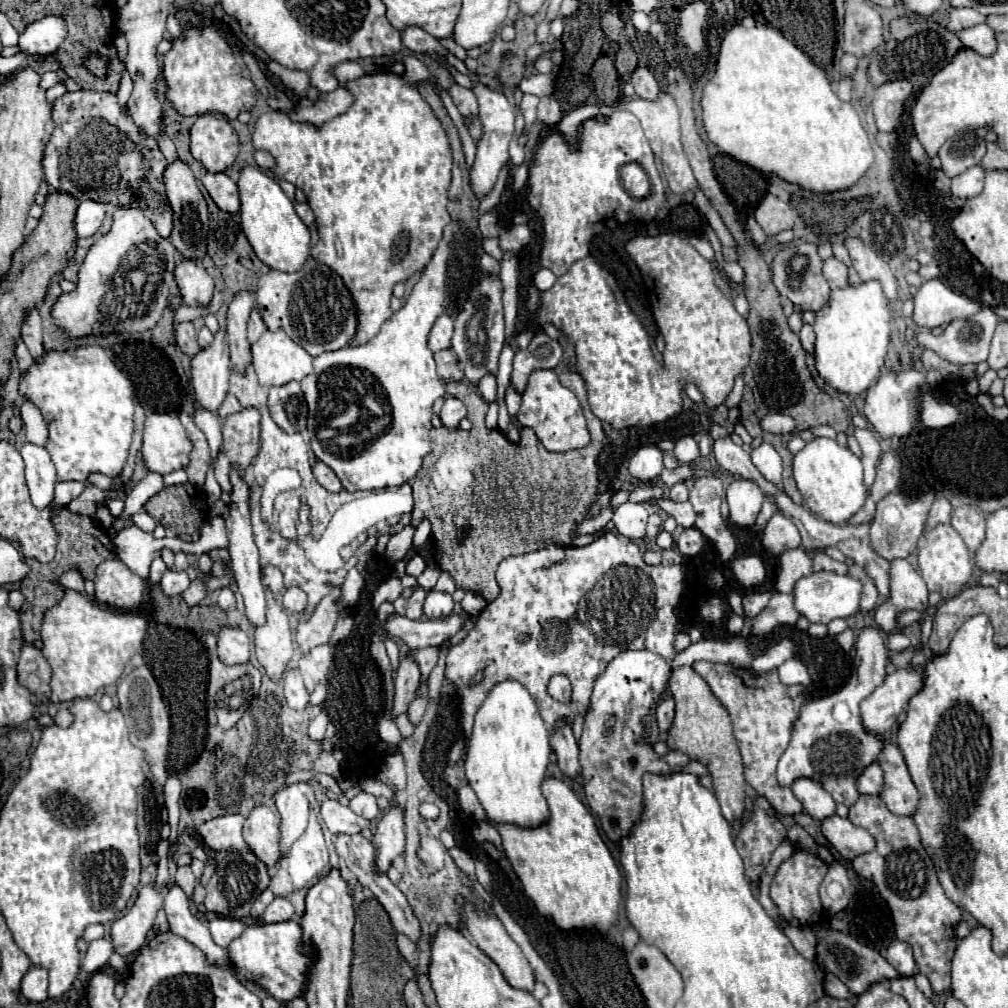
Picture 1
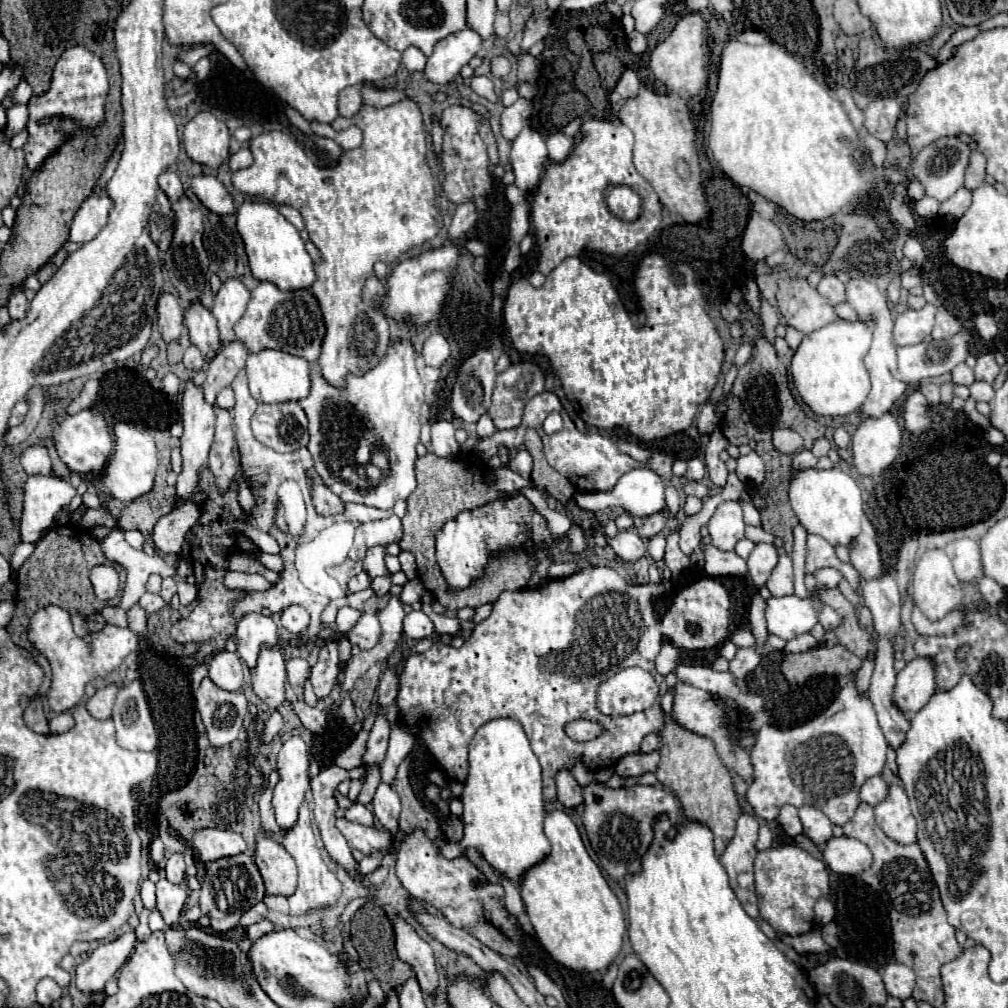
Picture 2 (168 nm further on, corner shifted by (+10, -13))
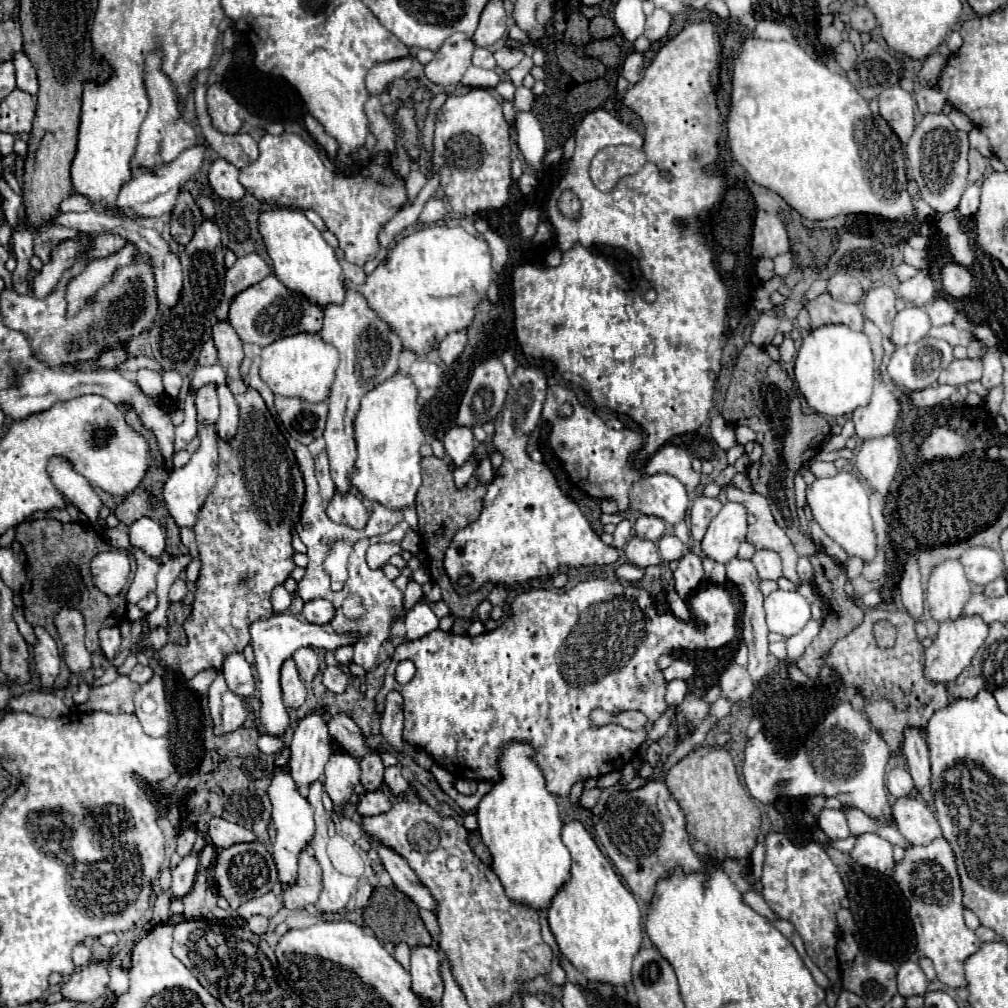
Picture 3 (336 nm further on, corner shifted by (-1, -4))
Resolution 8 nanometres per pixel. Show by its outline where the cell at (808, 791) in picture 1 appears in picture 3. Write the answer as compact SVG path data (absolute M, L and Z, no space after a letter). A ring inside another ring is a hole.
M822 809L818 817L818 827L830 837L830 839L846 839L850 835L848 821L842 811L838 809Z

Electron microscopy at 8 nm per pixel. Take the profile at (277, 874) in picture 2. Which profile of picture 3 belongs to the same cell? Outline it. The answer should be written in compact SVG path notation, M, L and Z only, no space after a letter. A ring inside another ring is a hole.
M304 851L300 855L300 877L296 885L292 885L288 893L282 893L284 905L288 909L304 909L318 901L320 891L322 891L322 869L318 861L308 851Z

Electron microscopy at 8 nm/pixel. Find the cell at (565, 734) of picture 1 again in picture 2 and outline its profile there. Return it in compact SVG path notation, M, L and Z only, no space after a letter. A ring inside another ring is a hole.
M559 770L555 774L555 784L557 784L557 800L565 804L565 808L573 808L583 802L583 790L569 770Z

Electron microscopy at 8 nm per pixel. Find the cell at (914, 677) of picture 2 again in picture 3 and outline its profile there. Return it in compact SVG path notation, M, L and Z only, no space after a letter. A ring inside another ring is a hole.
M980 615L962 617L960 621L956 621L956 625L952 623L940 625L934 643L926 649L926 677L930 681L944 681L944 683L954 681L970 665L976 649L984 643L986 637L988 637L988 623L984 623Z

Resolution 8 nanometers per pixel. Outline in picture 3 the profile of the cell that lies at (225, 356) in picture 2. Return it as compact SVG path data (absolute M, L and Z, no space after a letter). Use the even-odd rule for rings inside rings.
M206 385L196 393L196 413L198 423L212 425L218 419L218 397L216 397L216 385Z

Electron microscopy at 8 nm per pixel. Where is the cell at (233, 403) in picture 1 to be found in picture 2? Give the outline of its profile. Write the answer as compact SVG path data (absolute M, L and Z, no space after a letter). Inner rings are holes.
M225 388L225 390L221 390L221 394L217 394L217 406L219 408L231 410L233 404L235 404L235 398L233 398L233 390L231 388Z

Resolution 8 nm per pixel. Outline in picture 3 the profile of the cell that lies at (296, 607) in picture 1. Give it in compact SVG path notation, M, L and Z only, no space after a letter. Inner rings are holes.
M314 599L314 601L308 601L304 603L304 611L302 615L306 617L306 621L310 623L316 623L316 625L328 625L334 615L336 615L336 609L330 601L326 599Z

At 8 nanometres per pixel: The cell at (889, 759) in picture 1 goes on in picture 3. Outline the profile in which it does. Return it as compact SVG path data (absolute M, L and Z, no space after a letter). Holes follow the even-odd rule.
M900 797L892 805L894 823L898 831L912 843L912 845L928 845L934 839L942 837L942 829L934 817L934 813L924 805L922 799Z

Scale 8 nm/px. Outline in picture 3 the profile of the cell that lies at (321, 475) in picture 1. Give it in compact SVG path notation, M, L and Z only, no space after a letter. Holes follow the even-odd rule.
M336 493L334 499L330 501L330 507L326 513L334 523L350 525L352 529L364 529L368 523L368 517L370 517L366 507L354 493L348 493L348 495Z

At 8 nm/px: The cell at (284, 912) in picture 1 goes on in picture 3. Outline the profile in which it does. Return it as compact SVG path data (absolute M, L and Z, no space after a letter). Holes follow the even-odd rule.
M254 915L248 919L248 927L252 933L256 935L264 935L266 929L268 929L268 919L266 917L260 917L260 915Z

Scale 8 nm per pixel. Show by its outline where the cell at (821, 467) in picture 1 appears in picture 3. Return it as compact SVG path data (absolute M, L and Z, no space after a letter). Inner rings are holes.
M840 471L838 475L828 479L816 479L814 485L808 487L806 497L812 509L812 517L830 539L834 539L850 557L858 557L864 563L874 561L878 545L874 523L870 517L870 493L862 479L858 479L854 473Z

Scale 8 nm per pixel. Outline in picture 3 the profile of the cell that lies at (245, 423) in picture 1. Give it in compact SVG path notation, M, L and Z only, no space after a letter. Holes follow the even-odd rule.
M218 385L216 391L220 399L220 417L216 421L216 431L224 441L230 441L236 435L238 427L238 405L228 385Z

